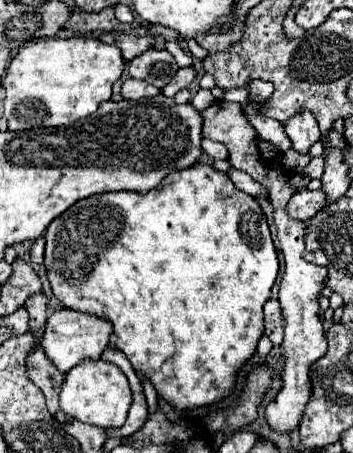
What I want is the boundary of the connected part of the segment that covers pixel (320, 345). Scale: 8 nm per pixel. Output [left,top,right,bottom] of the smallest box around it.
[266,208,326,434]

